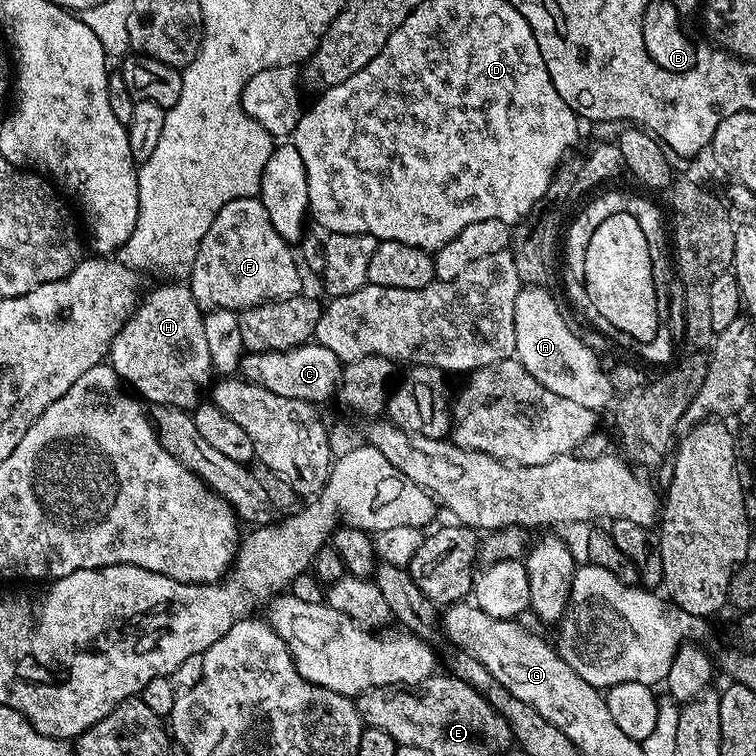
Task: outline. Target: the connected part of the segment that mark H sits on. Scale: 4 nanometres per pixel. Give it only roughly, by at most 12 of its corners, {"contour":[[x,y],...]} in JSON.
{"contour":[[191,287],[143,297],[108,362],[157,407],[195,409],[212,372]]}

